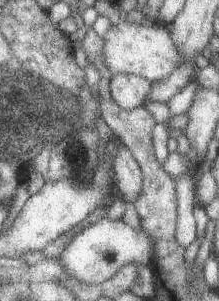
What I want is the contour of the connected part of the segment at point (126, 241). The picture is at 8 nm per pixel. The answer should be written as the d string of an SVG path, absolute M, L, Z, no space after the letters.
M100 218L96 223L81 229L66 243L56 258L44 258L41 250L34 250L20 255L27 264L35 264L40 260L56 260L63 265L70 278L87 284L97 284L112 277L120 267L126 264L151 265L153 241L138 226L132 228L122 220L108 220Z

